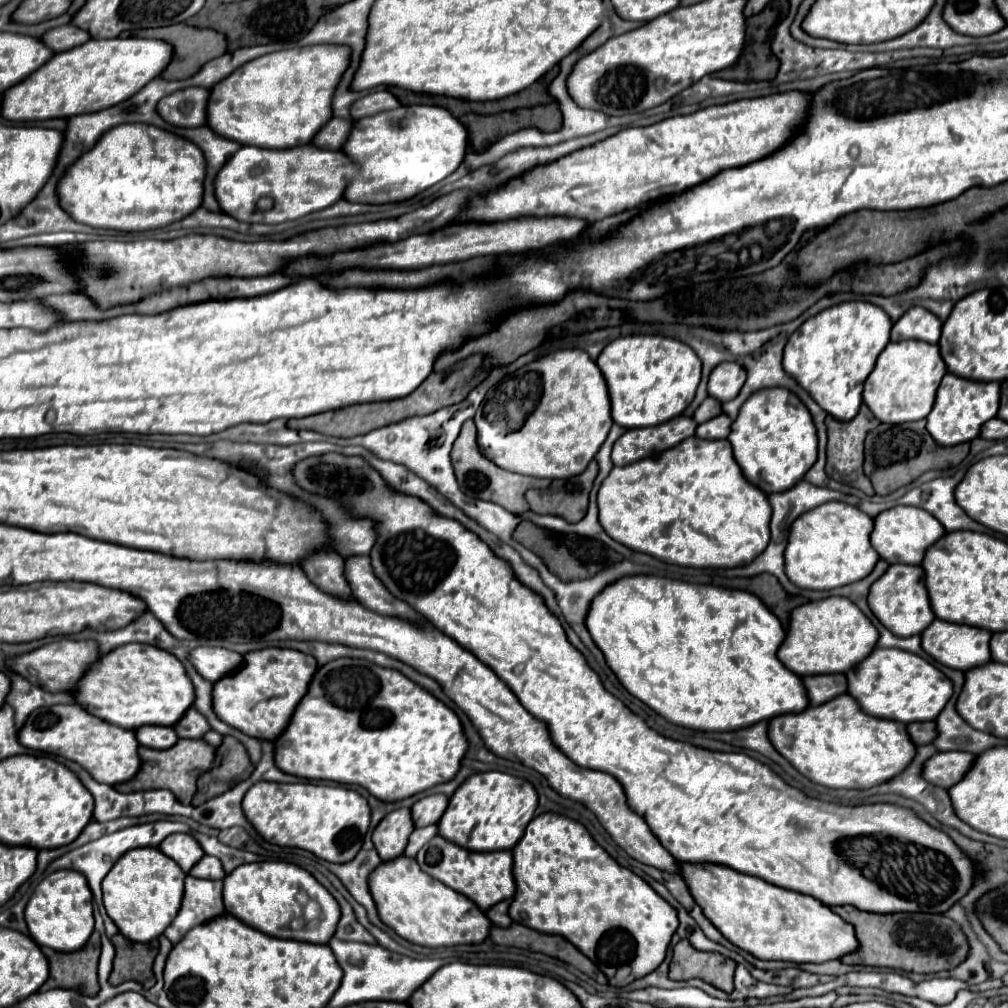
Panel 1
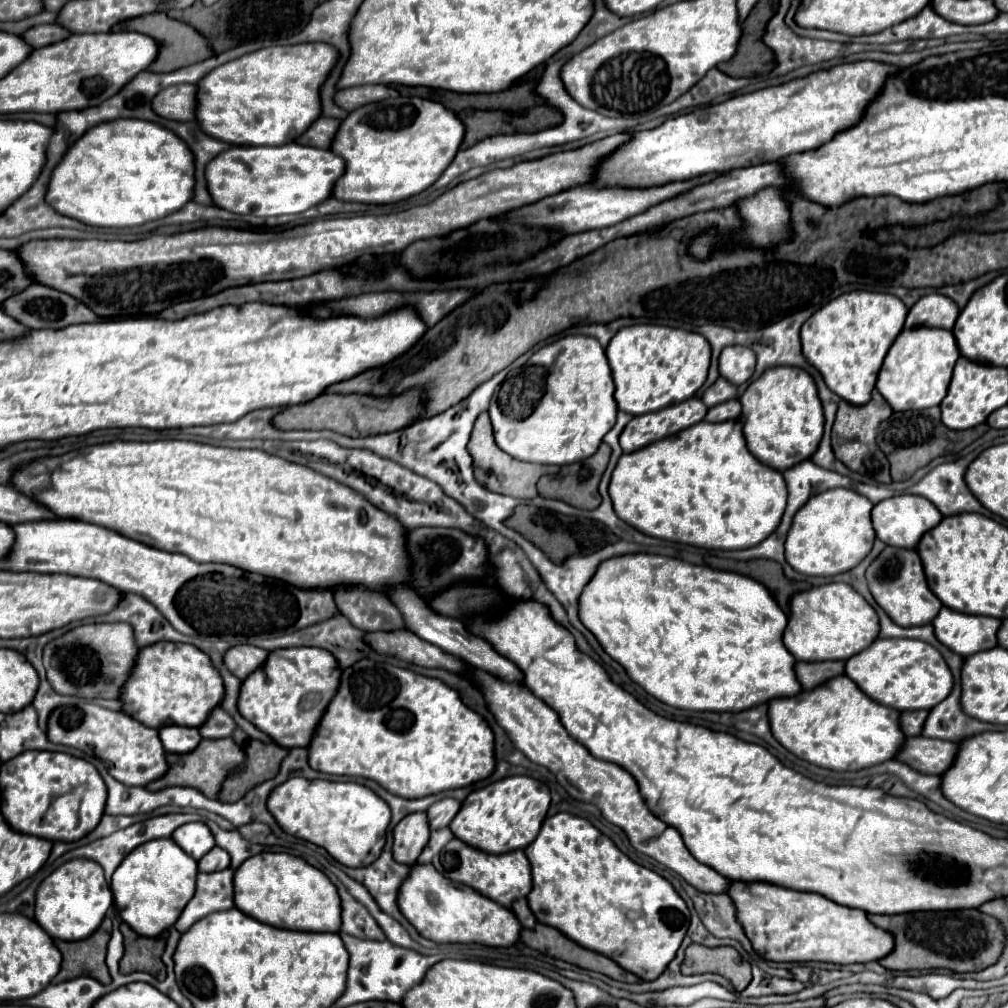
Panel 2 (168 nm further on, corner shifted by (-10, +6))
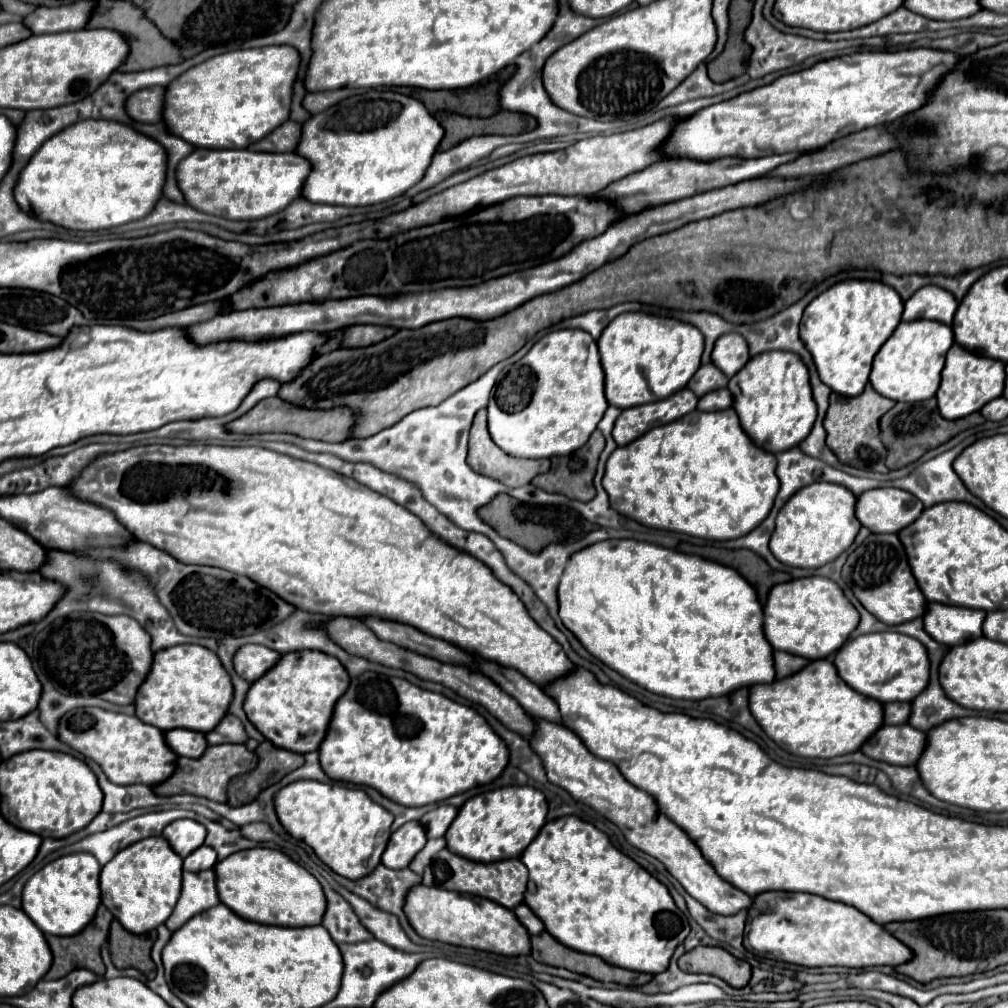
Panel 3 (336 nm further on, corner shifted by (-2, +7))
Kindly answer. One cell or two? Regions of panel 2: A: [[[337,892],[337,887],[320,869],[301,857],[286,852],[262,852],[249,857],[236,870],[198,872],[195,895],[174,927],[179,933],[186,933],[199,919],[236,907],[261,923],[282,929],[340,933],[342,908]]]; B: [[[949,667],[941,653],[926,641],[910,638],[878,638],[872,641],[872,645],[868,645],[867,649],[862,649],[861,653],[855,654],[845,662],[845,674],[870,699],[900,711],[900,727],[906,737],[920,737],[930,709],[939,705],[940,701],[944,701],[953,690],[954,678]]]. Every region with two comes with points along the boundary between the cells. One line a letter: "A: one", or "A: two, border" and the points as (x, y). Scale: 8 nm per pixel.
A: two, border (234, 870), (233, 903), (235, 906)
B: two, border (928, 711), (925, 709), (915, 709), (900, 712)

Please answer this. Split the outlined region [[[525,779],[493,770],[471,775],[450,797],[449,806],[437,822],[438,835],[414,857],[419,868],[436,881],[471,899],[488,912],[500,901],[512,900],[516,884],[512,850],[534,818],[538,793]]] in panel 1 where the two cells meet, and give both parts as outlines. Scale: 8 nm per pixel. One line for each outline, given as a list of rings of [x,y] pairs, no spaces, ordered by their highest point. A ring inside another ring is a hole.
[[[493,770],[471,775],[450,797],[449,806],[437,822],[438,834],[468,851],[513,850],[534,818],[538,793],[525,779]]]
[[[435,835],[414,857],[419,868],[436,881],[471,899],[481,911],[488,912],[500,901],[512,900],[515,896],[516,884],[513,875],[512,850],[475,852],[458,847],[448,839]]]

